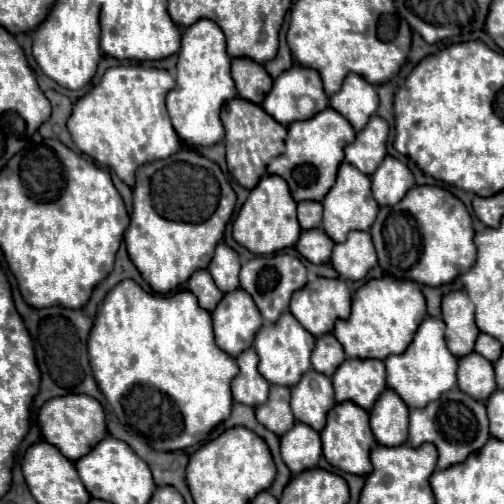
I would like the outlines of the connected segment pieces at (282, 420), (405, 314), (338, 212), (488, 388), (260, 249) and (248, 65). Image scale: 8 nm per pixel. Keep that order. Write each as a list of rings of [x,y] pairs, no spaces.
[[[270,387],[268,403],[256,407],[256,419],[276,435],[282,435],[294,425],[294,415],[290,409],[290,389],[288,387]]]
[[[370,279],[354,293],[350,319],[336,321],[334,335],[342,343],[348,357],[386,359],[388,355],[402,355],[408,349],[416,327],[426,315],[424,293],[418,283],[412,283],[412,279]]]
[[[340,163],[338,167],[338,177],[336,177],[336,183],[334,187],[328,191],[328,195],[324,197],[322,201],[324,205],[324,219],[322,219],[322,229],[326,231],[326,235],[340,243],[346,239],[348,231],[352,229],[362,229],[362,231],[368,231],[370,225],[374,223],[376,219],[376,213],[378,213],[378,203],[372,199],[372,193],[370,193],[370,177],[364,175],[362,171],[356,171],[356,167],[352,167],[350,163]]]
[[[478,353],[458,359],[458,387],[484,403],[496,389],[492,363]]]
[[[264,175],[264,179],[260,179],[260,183],[250,191],[232,227],[234,239],[256,255],[268,255],[292,247],[298,241],[300,231],[302,229],[296,219],[296,201],[290,195],[288,183],[278,175]]]
[[[250,57],[232,59],[232,79],[236,83],[238,95],[258,105],[264,101],[264,95],[272,87],[272,77],[260,63],[252,61]]]

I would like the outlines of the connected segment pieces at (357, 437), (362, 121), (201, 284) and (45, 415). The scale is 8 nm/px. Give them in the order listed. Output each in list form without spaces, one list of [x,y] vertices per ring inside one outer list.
[[[352,401],[336,403],[332,407],[332,411],[328,411],[328,423],[320,431],[320,437],[322,437],[324,457],[332,467],[342,469],[346,473],[354,473],[354,475],[368,475],[372,471],[372,463],[370,463],[368,455],[370,455],[370,449],[374,447],[376,439],[368,425],[368,411],[364,411],[360,405],[356,405]]]
[[[350,73],[344,79],[342,89],[330,97],[330,107],[344,115],[344,119],[348,119],[348,123],[352,123],[356,131],[360,131],[378,107],[376,87],[360,75]]]
[[[206,269],[194,271],[192,279],[188,279],[188,289],[198,297],[200,307],[206,311],[214,311],[216,303],[222,299],[222,291],[212,283],[212,275],[208,275]]]
[[[68,393],[68,395],[62,395],[62,397],[48,399],[38,413],[38,423],[40,423],[40,429],[42,429],[44,441],[56,445],[60,449],[60,453],[64,457],[68,457],[70,461],[76,461],[82,455],[86,455],[96,443],[100,443],[100,439],[106,437],[104,409],[90,395]]]

